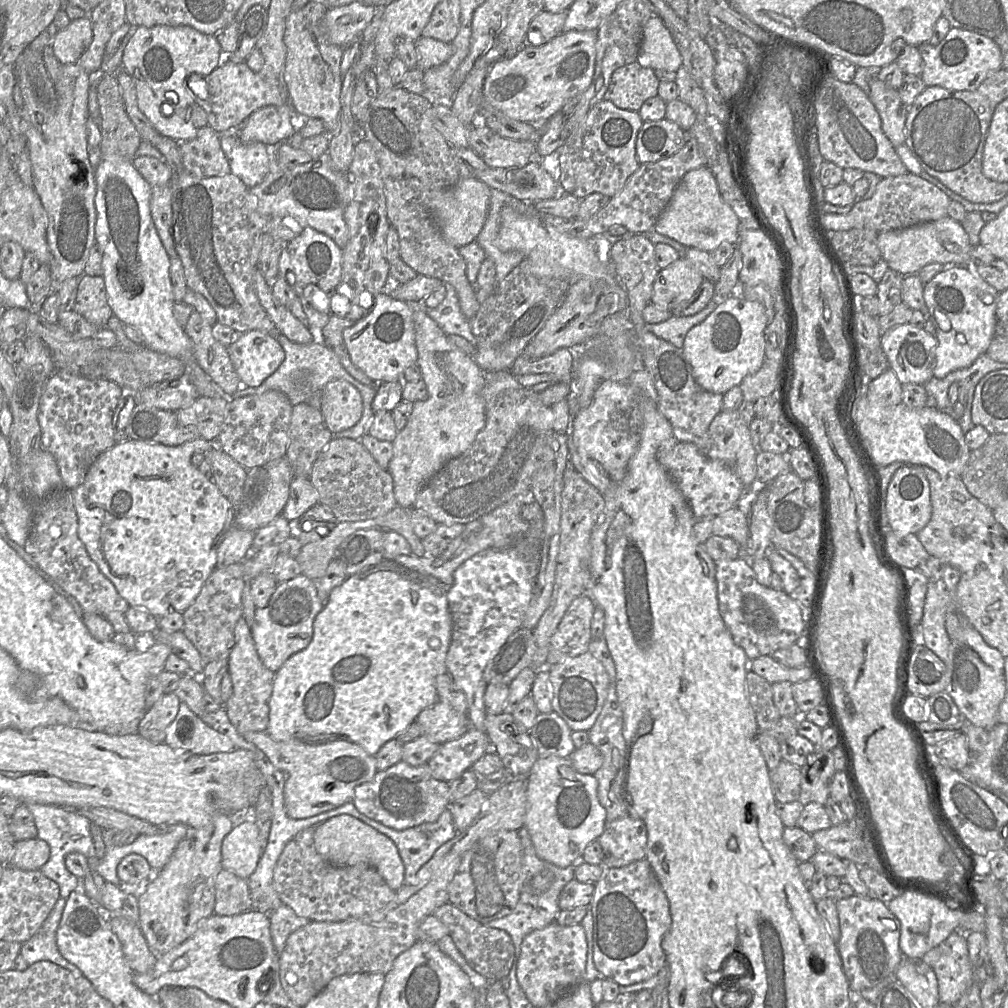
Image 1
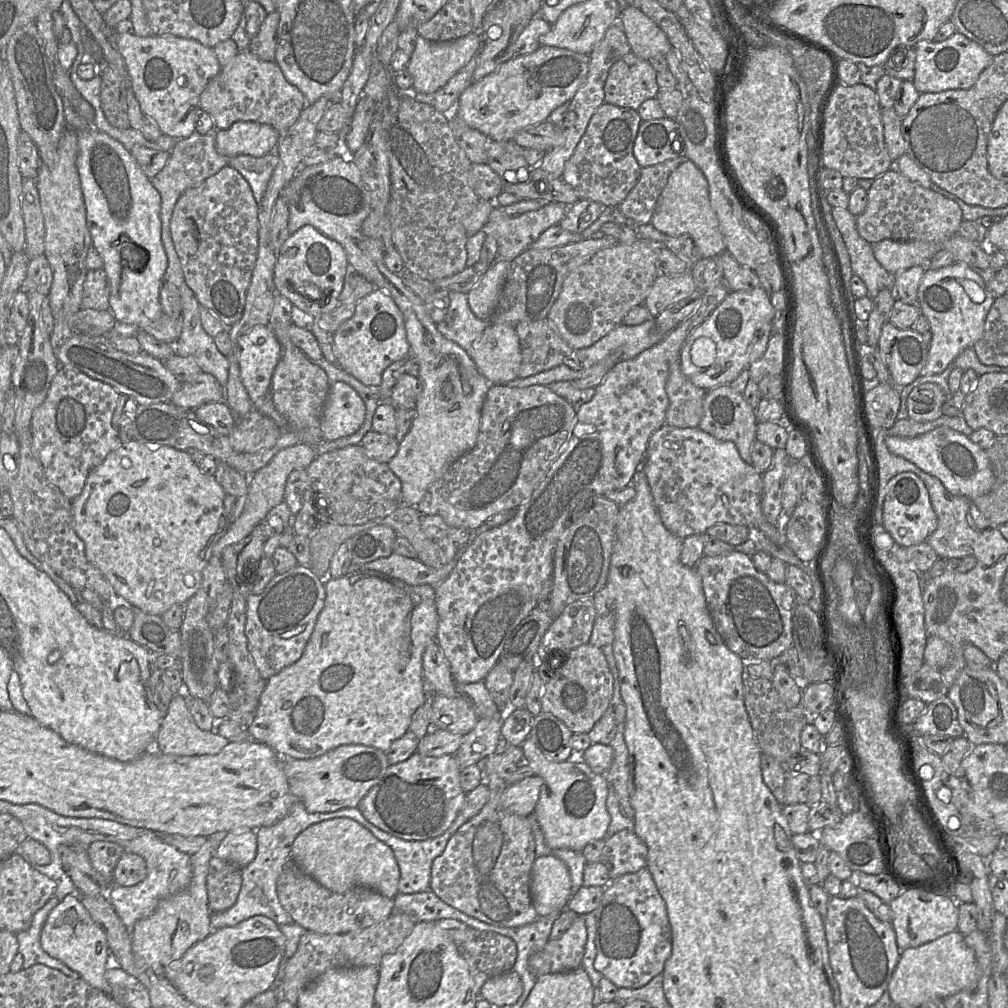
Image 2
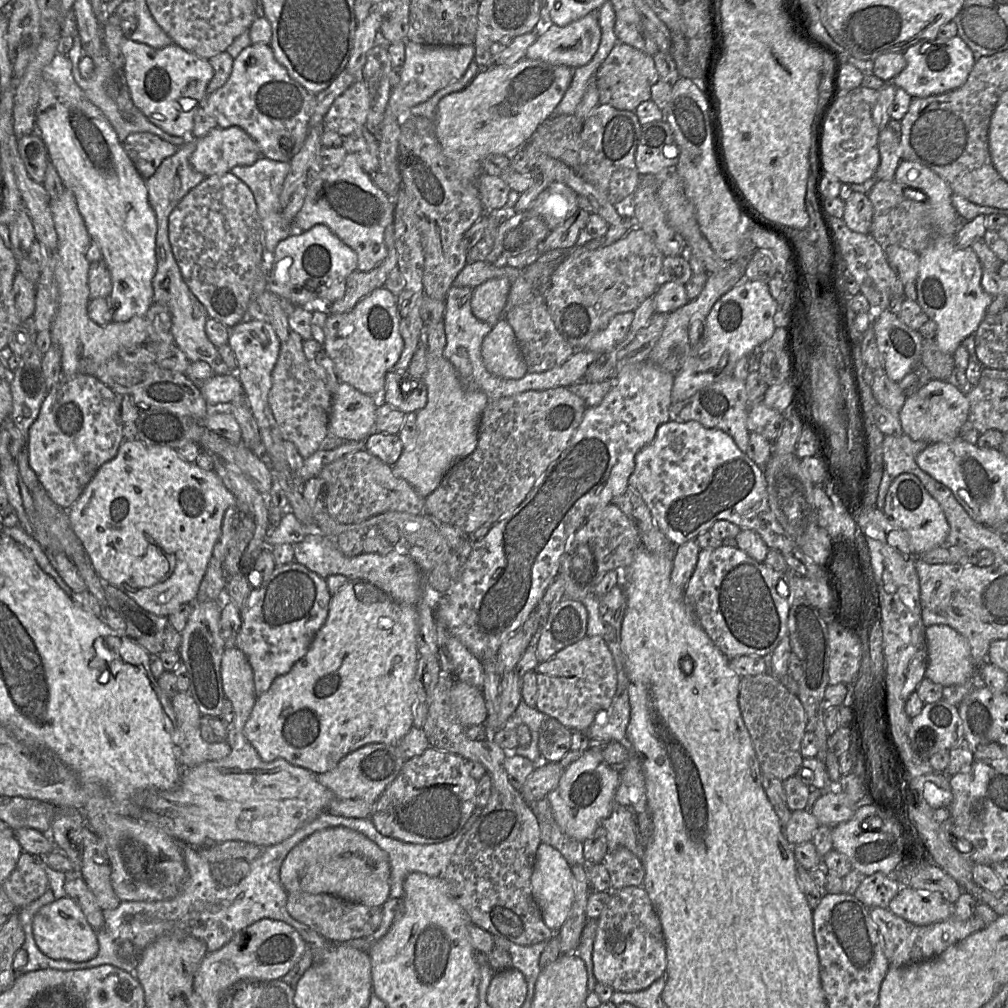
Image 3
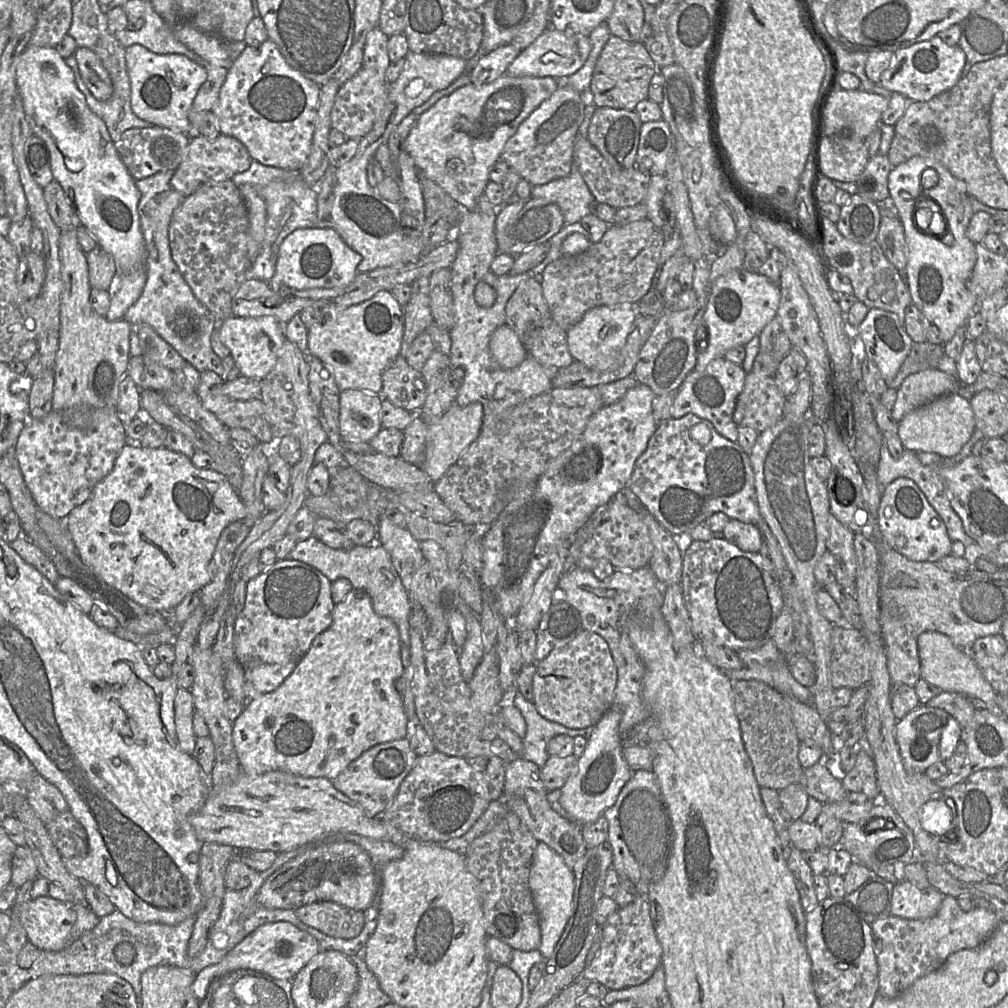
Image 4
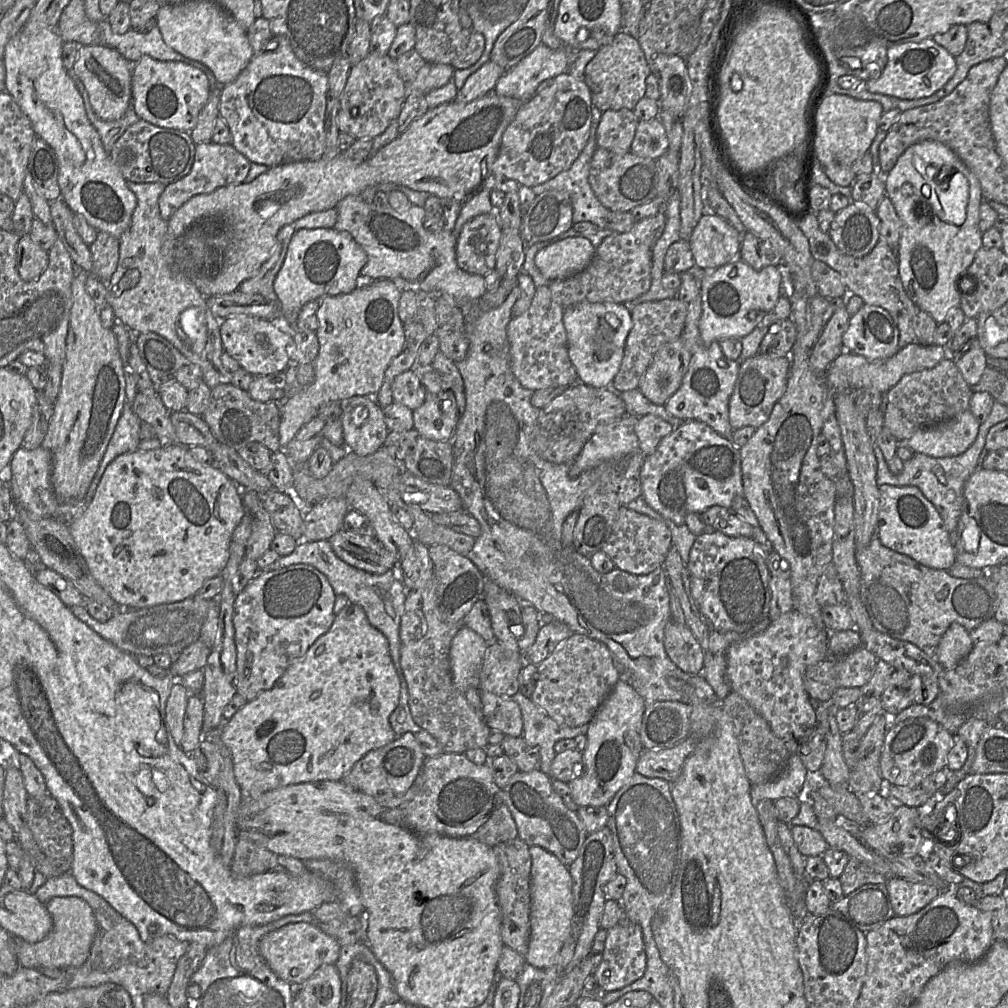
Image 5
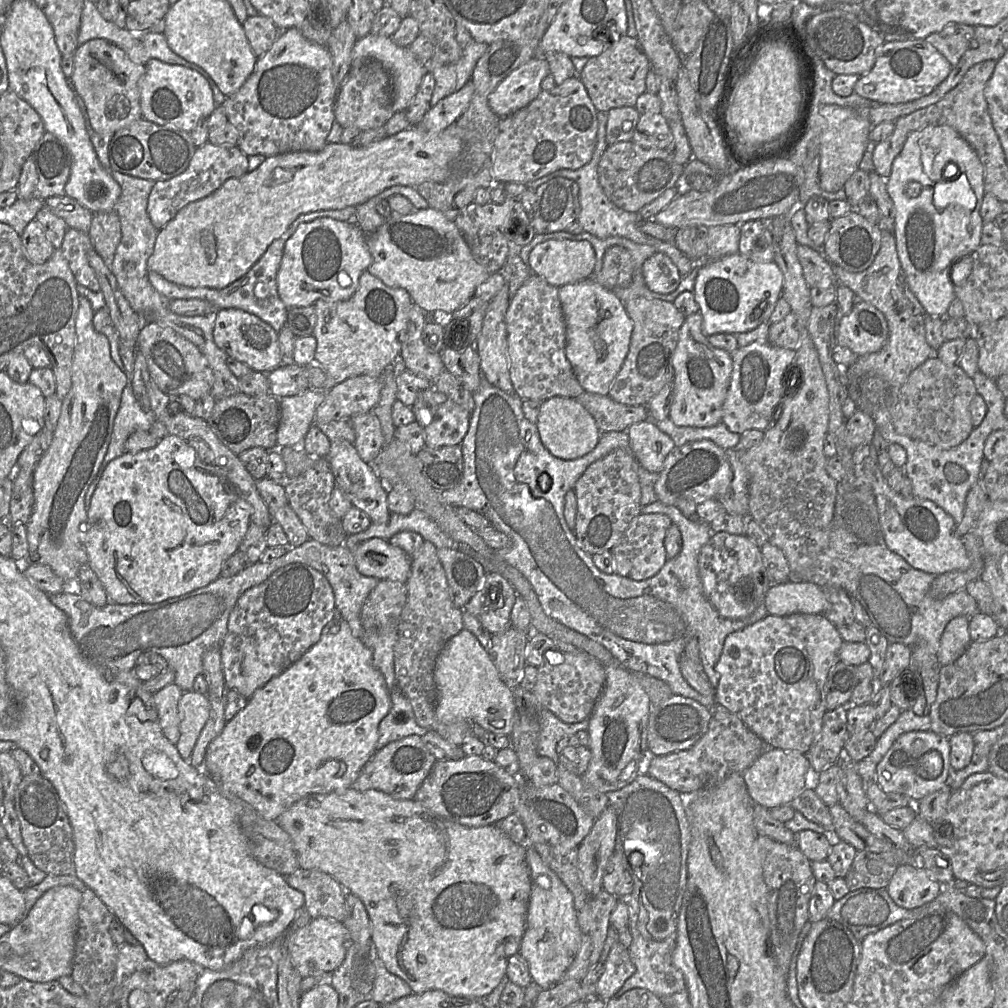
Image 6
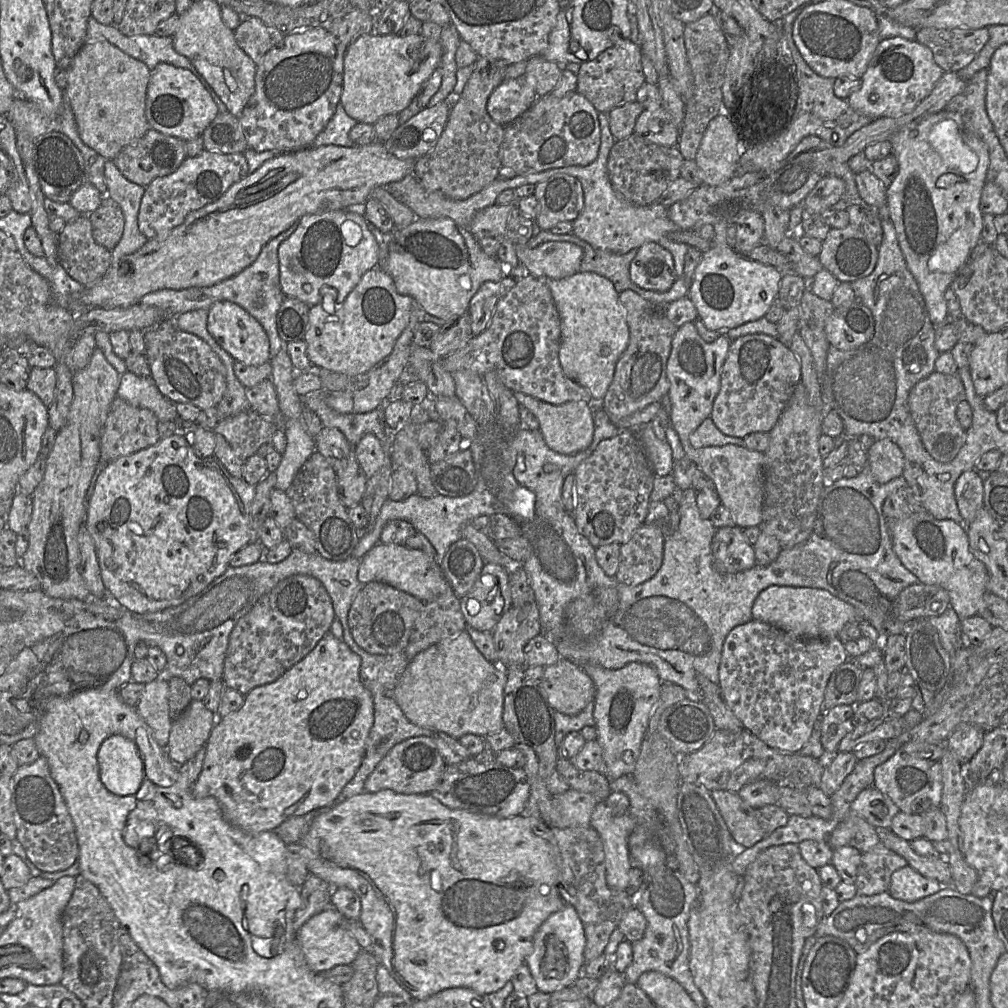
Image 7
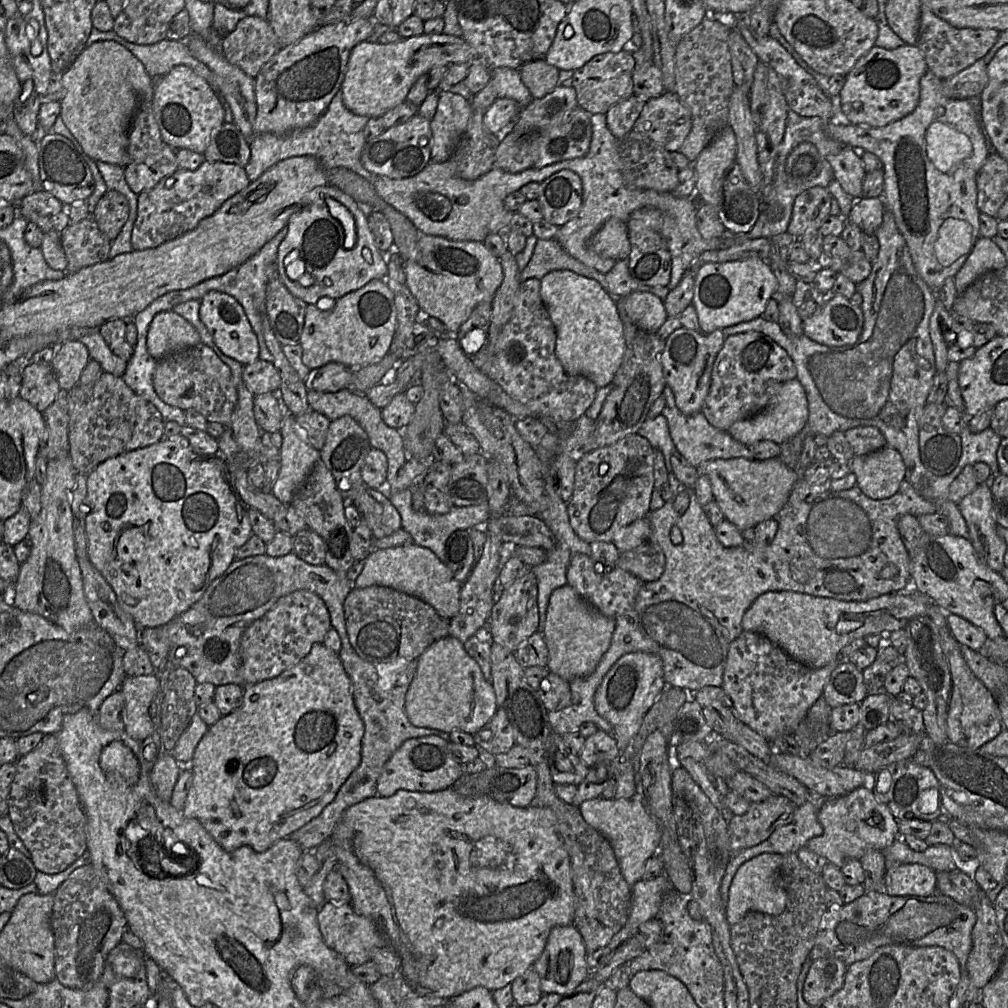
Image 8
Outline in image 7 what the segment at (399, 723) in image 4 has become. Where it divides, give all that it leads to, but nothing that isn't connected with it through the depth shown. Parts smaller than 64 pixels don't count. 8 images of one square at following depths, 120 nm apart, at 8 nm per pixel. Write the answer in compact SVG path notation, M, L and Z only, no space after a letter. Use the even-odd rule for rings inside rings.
M329 631L315 648L301 661L289 668L277 680L260 685L249 691L244 703L235 712L221 718L211 730L205 743L205 757L202 770L192 785L192 795L197 798L214 797L220 804L225 819L232 825L249 833L273 831L281 823L294 816L302 816L313 810L332 806L342 789L354 777L365 755L366 741L374 722L374 705L370 692L360 680L361 658L347 644Z

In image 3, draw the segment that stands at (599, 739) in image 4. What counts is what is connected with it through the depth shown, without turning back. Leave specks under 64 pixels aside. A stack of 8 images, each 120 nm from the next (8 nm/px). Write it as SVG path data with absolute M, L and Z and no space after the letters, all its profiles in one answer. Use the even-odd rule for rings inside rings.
M587 749L578 760L566 767L558 786L546 796L553 817L563 833L581 842L592 837L595 830L602 826L602 821L611 815L613 799L619 783L620 773L604 761L602 749Z

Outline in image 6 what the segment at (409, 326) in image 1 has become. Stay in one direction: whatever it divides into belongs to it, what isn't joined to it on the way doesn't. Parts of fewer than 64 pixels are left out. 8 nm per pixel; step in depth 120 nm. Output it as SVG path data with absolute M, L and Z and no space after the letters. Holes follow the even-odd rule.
M367 270L363 271L357 290L348 300L315 302L314 363L323 368L335 384L360 375L382 376L385 369L399 358L413 304L405 289L388 287ZM308 389L291 397L279 399L280 420L277 430L278 447L298 448L314 424L317 407L327 391Z

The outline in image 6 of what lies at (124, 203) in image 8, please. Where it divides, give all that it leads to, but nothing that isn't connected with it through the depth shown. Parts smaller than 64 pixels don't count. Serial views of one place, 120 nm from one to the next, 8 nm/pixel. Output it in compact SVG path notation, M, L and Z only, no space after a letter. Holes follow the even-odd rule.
M113 209L93 213L88 234L94 250L110 267L122 238L121 222L117 212Z

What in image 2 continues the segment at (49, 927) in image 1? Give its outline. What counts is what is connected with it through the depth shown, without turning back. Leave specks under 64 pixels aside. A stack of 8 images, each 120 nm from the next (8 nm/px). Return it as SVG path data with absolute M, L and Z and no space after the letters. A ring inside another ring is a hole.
M52 896L48 902L40 908L33 916L30 927L17 933L19 952L24 957L23 969L35 964L44 964L50 968L57 969L63 974L77 979L80 974L68 967L60 960L51 957L41 946L41 931L49 913L61 902L56 896Z

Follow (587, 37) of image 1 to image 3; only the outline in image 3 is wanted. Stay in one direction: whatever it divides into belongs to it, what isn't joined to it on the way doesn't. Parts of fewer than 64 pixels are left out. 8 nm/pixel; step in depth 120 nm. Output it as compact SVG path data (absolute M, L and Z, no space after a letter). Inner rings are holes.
M524 58L513 66L480 70L461 91L443 97L434 119L436 137L459 175L477 184L482 162L490 154L513 154L554 114L573 78L574 69Z

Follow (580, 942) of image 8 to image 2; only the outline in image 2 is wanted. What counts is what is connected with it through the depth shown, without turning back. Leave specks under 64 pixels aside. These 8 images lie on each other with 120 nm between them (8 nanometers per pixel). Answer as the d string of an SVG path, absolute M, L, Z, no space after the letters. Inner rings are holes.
M548 855L535 859L531 874L531 897L539 916L567 908L572 896L568 867L559 858Z

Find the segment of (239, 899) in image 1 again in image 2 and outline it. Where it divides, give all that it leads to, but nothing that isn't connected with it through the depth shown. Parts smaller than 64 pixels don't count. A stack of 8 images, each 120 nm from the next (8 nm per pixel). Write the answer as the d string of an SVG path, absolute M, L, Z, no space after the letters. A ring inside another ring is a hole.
M214 855L208 867L207 893L212 912L232 907L242 886L242 868Z

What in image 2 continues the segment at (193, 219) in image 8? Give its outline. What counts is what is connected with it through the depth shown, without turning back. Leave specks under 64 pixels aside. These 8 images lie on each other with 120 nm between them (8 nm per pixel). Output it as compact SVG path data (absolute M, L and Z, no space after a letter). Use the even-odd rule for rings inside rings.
M238 121L228 129L214 130L217 151L228 159L237 155L262 157L269 150L277 155L280 134L269 124Z

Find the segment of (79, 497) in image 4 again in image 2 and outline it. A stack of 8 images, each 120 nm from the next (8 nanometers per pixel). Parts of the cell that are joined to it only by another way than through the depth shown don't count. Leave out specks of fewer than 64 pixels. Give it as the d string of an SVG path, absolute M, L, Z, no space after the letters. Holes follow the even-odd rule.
M60 366L44 402L32 414L33 448L44 474L70 501L82 492L90 472L122 444L112 424L119 398L109 384Z

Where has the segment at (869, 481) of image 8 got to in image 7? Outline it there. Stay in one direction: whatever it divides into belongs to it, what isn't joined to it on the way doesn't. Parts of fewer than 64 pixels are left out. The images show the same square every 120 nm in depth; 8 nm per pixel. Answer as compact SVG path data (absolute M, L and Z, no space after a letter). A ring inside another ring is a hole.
M883 439L867 450L867 464L876 482L885 484L902 475L904 456L896 443Z

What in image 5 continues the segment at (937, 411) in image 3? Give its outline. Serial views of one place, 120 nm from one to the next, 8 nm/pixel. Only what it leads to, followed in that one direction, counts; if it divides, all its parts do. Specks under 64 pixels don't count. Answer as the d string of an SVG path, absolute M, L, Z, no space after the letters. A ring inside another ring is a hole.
M969 409L950 421L920 429L910 439L900 442L915 453L934 458L953 457L974 443L979 427Z

